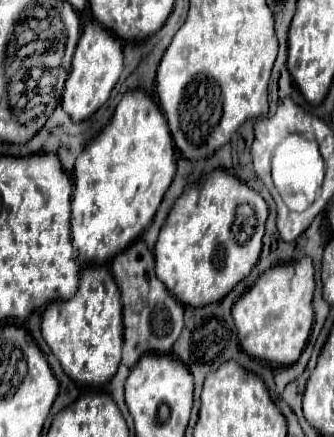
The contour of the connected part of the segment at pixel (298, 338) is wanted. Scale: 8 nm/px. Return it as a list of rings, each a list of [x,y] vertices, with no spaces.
[[[311,257],[275,265],[267,273],[263,273],[257,283],[247,289],[233,305],[233,319],[243,351],[251,357],[277,365],[295,363],[313,327],[313,293],[315,267]]]

